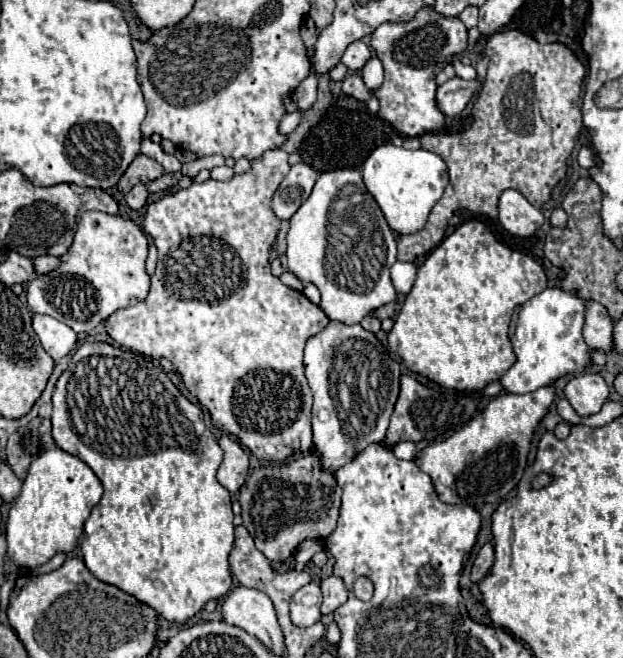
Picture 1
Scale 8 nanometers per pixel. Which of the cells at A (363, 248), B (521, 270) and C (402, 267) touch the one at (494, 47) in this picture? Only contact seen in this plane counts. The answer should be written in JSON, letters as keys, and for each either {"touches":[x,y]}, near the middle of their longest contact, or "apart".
{"A":{"touches":[396,247]},"B":{"touches":[436,245]},"C":{"touches":[406,260]}}

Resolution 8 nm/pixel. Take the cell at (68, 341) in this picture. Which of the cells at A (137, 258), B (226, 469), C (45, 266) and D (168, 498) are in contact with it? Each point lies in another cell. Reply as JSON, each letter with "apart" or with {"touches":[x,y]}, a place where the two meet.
{"A":{"touches":[58,320]},"B":"apart","C":"apart","D":{"touches":[73,350]}}

